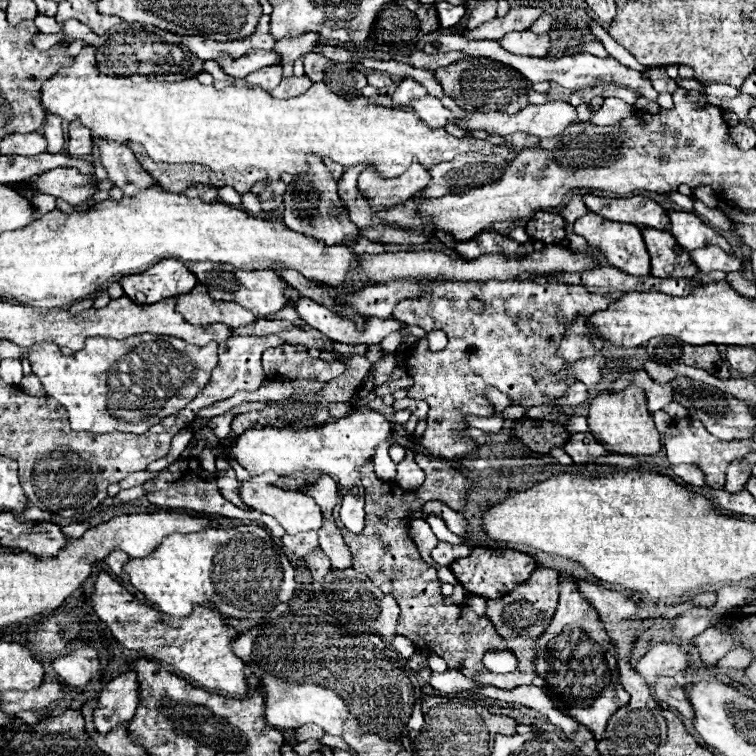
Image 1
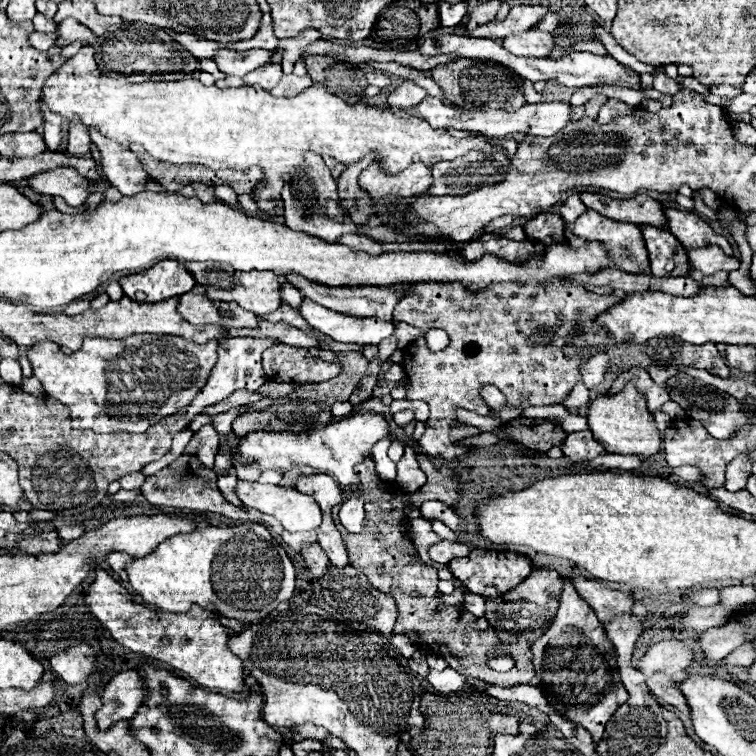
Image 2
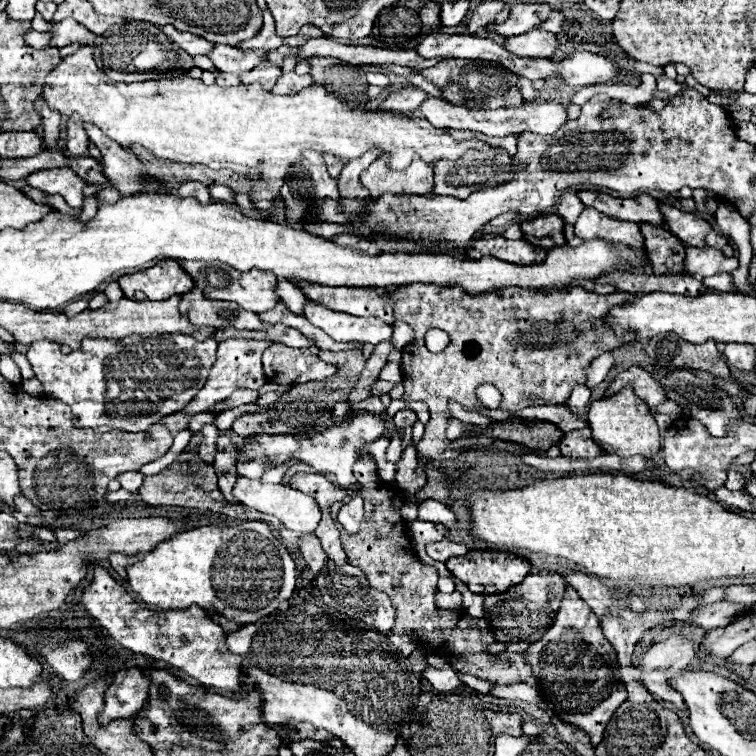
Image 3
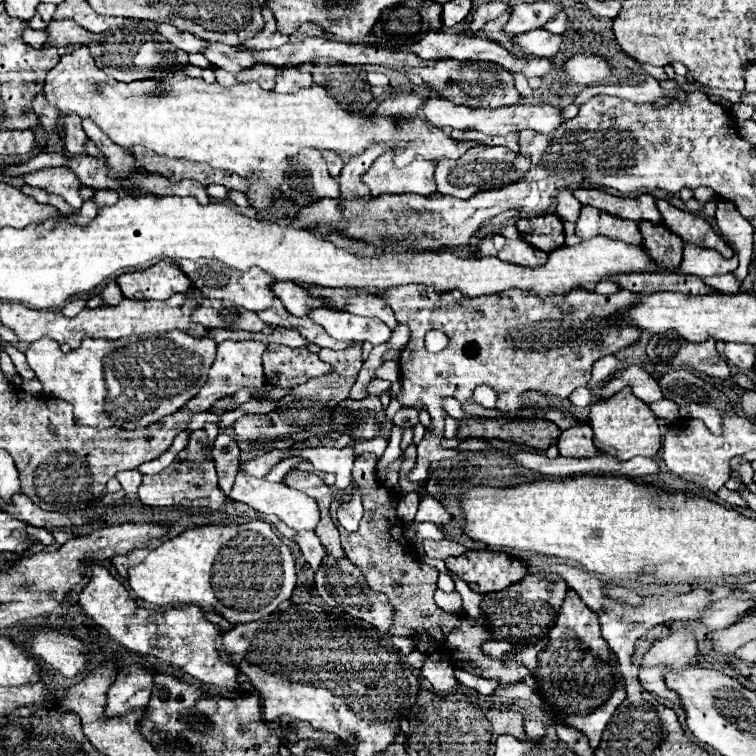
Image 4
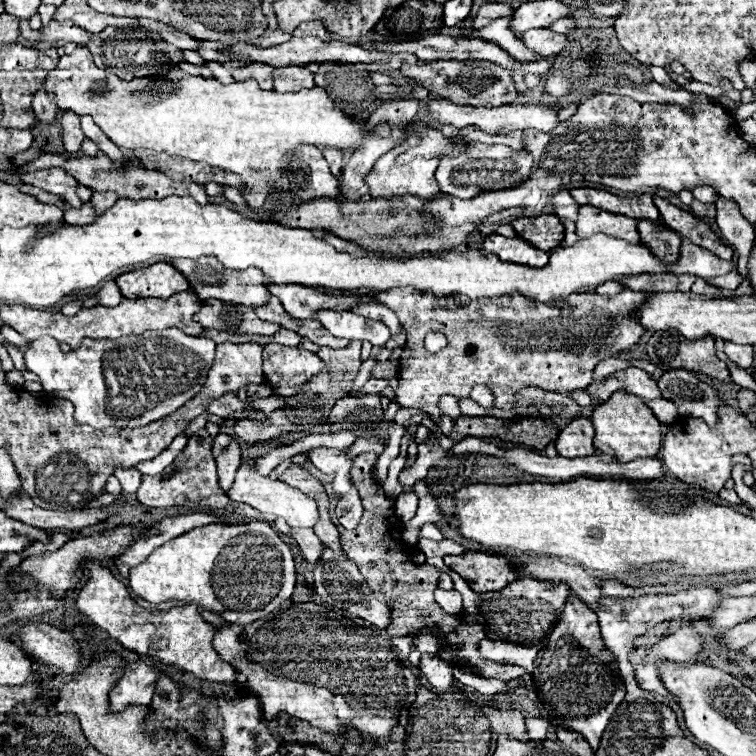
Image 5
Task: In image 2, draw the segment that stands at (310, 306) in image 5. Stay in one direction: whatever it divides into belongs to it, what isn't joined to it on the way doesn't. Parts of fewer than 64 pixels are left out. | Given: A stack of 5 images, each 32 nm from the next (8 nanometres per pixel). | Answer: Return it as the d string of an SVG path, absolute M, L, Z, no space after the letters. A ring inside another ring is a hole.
M284 282L284 284L282 284L282 298L284 298L284 302L286 302L288 306L292 306L294 310L298 310L298 308L300 308L302 294L300 294L292 284L288 284L288 282Z

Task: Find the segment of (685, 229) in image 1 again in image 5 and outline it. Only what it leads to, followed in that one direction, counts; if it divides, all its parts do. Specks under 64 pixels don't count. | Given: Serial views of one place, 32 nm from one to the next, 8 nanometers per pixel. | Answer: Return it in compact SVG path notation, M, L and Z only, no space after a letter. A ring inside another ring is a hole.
M654 196L654 204L656 204L658 210L660 210L662 222L664 222L670 230L678 232L682 238L688 238L692 244L716 252L716 254L718 254L720 258L724 258L724 260L730 260L730 258L734 256L732 248L726 246L726 244L712 232L710 224L706 224L704 220L692 216L690 212L684 212L684 210L680 210L680 208L672 206L668 200L662 200L662 198L658 198L658 196Z

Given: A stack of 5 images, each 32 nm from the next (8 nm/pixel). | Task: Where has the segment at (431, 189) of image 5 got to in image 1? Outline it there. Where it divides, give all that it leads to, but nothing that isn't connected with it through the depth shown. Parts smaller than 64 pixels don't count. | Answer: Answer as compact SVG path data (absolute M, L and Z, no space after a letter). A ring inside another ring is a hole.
M412 164L402 176L384 180L374 170L364 170L358 178L358 190L374 210L388 210L390 206L404 204L416 192L424 190L430 174L420 164Z

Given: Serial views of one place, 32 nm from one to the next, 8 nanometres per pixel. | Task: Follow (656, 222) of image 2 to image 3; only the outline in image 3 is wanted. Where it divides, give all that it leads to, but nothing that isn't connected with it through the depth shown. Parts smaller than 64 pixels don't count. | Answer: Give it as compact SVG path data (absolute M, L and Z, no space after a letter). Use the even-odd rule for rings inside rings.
M582 190L578 192L578 198L582 200L584 206L594 208L610 218L624 220L624 222L636 222L636 224L652 224L652 226L662 226L664 216L660 214L658 200L654 200L648 194L640 194L636 198L612 198L600 192L588 192Z

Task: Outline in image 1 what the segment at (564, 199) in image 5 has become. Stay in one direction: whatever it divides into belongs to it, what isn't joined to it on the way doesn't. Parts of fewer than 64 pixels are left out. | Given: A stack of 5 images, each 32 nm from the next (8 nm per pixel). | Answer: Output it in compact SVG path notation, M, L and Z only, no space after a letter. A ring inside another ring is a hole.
M574 194L570 202L561 209L560 215L568 224L573 224L585 214L588 214L590 210L585 205L582 196Z

